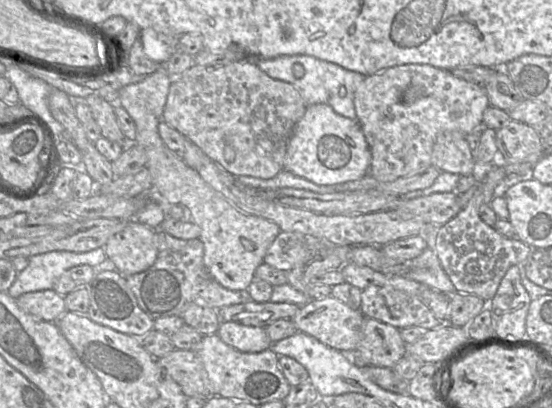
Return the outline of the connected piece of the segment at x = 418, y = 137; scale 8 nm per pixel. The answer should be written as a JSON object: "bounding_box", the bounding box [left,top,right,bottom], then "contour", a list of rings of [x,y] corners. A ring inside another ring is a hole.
{"bounding_box":[354,64,489,182],"contour":[[[405,64],[365,76],[355,91],[354,109],[371,153],[369,176],[380,182],[392,182],[425,171],[432,166],[431,154],[437,135],[442,131],[469,134],[483,124],[483,112],[489,105],[484,86],[457,78],[449,70],[431,65]]]}

